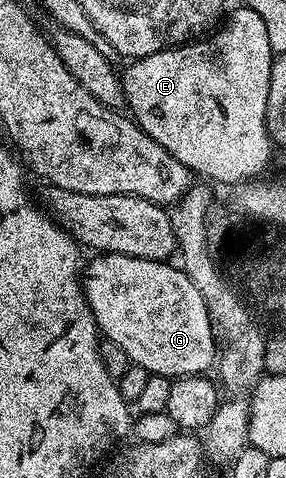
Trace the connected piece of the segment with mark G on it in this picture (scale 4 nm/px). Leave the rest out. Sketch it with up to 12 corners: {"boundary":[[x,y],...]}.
{"boundary":[[98,254],[98,332],[150,375],[208,372],[214,323],[180,266]]}

